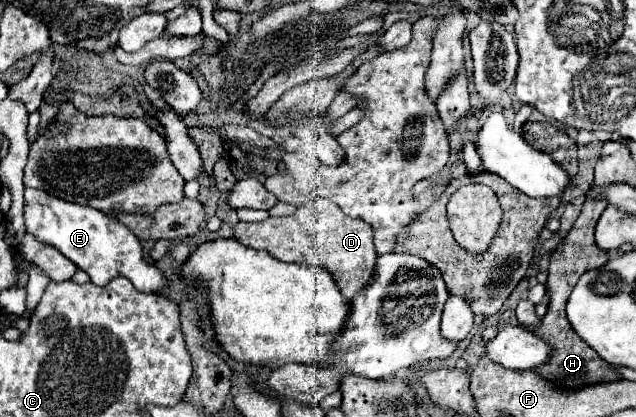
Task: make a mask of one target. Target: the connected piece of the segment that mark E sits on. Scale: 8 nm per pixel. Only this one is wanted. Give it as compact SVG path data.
M26 187L23 215L27 233L50 247L56 247L64 257L86 271L94 285L106 285L114 277L126 277L140 293L156 293L170 287L166 275L144 259L144 249L138 237L124 223L110 219L98 209L66 203L64 199Z

